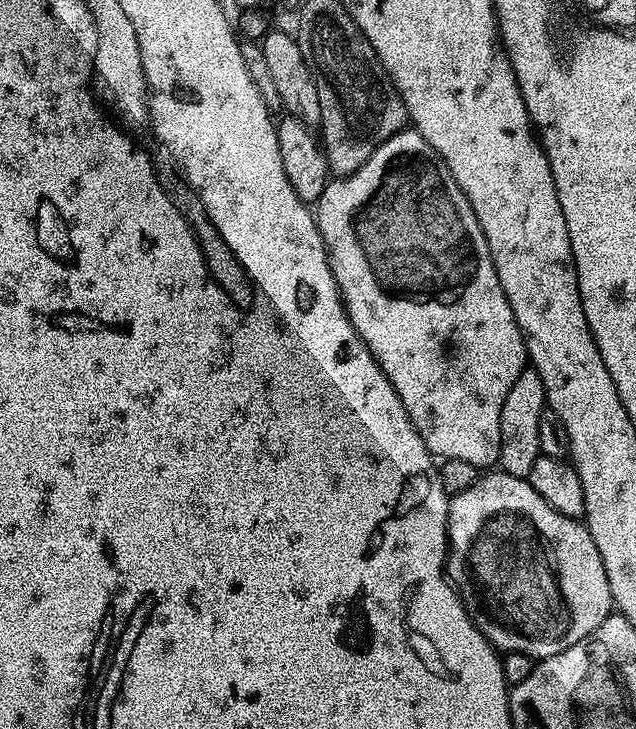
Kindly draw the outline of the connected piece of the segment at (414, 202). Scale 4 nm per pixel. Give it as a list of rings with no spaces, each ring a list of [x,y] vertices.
[[[415,130],[394,134],[389,140],[382,142],[382,146],[378,146],[378,150],[374,150],[374,154],[370,154],[370,158],[366,158],[366,162],[358,170],[354,170],[349,176],[329,179],[326,190],[322,190],[322,198],[314,205],[314,215],[324,239],[324,249],[328,251],[328,265],[340,291],[346,314],[362,342],[366,342],[370,354],[374,354],[374,362],[378,362],[382,374],[390,378],[422,442],[426,442],[433,457],[444,460],[462,458],[462,462],[470,462],[478,470],[491,469],[500,459],[502,402],[506,402],[510,386],[518,382],[518,374],[522,374],[529,363],[528,351],[524,348],[524,335],[514,318],[514,310],[510,310],[510,302],[502,290],[502,282],[498,282],[482,226],[446,162],[434,150],[434,146],[430,146],[430,142],[426,142],[426,138],[422,138],[422,134]]]

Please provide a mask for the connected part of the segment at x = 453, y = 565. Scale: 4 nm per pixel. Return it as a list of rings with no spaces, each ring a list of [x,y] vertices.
[[[488,470],[477,475],[476,481],[469,488],[455,493],[448,502],[448,558],[446,561],[446,576],[453,588],[460,593],[460,600],[470,614],[472,623],[480,631],[493,648],[501,653],[521,652],[533,658],[553,656],[566,646],[574,646],[586,634],[590,634],[606,617],[613,615],[614,605],[610,594],[610,582],[606,578],[606,566],[602,562],[602,554],[598,554],[598,546],[594,546],[594,538],[590,534],[587,523],[560,514],[530,486],[530,482],[523,476],[506,474],[499,470]]]

